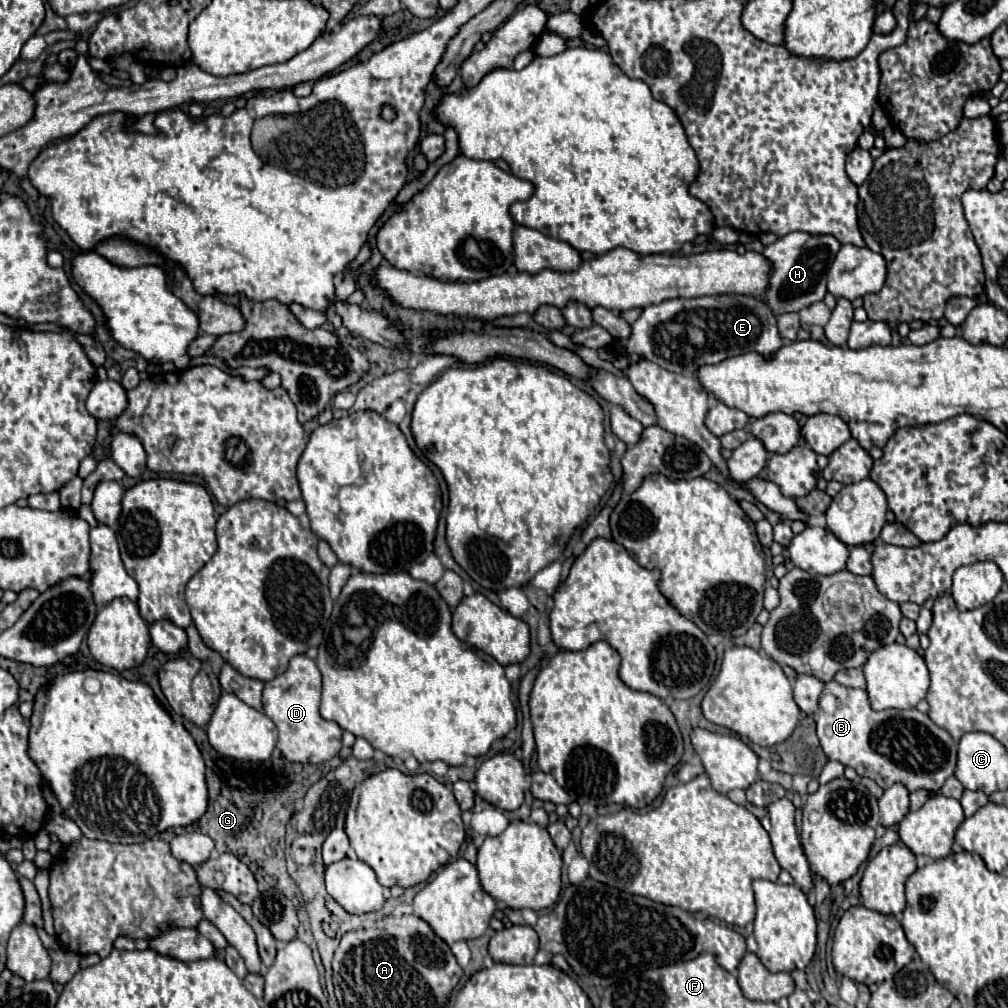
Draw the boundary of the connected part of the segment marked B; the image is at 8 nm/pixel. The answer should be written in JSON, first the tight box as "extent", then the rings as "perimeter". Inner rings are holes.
{"extent":[815,680,957,792],"perimeter":[[[831,680],[819,696],[819,712],[815,720],[825,756],[843,766],[851,766],[859,776],[875,780],[881,788],[901,782],[909,792],[919,788],[937,792],[955,770],[957,744],[917,708],[875,712],[867,704],[865,690],[847,688]]]}

